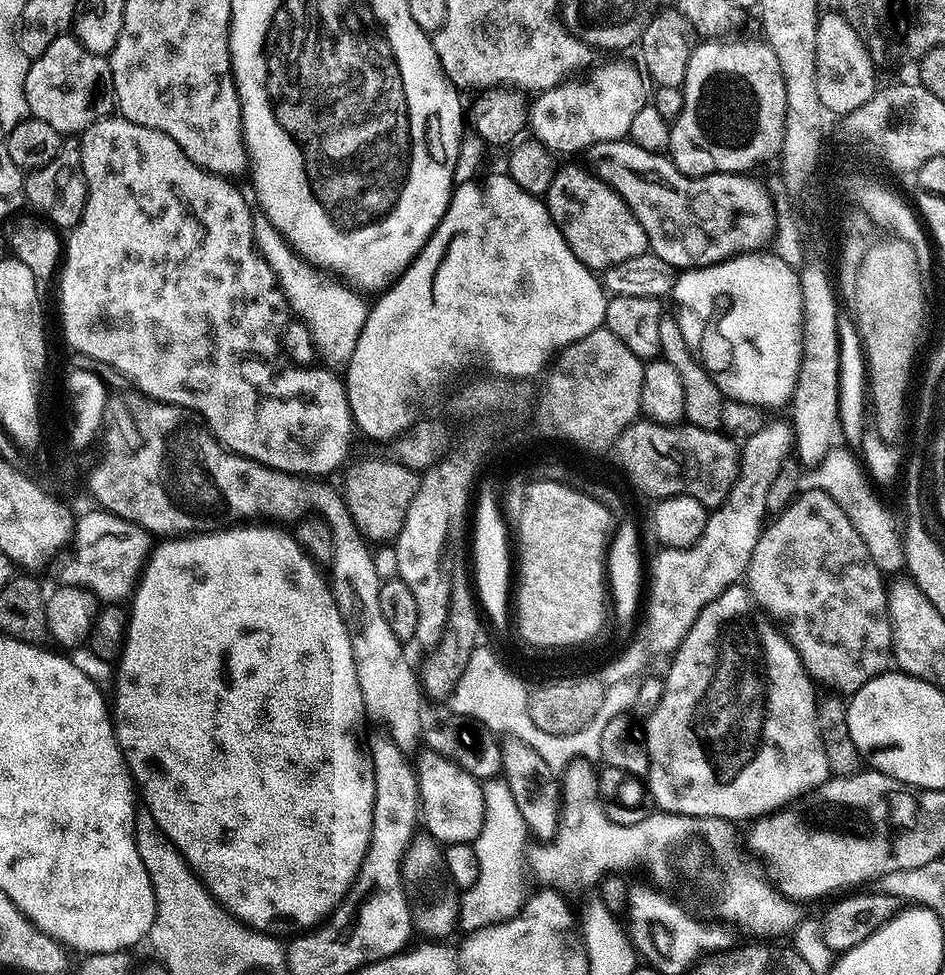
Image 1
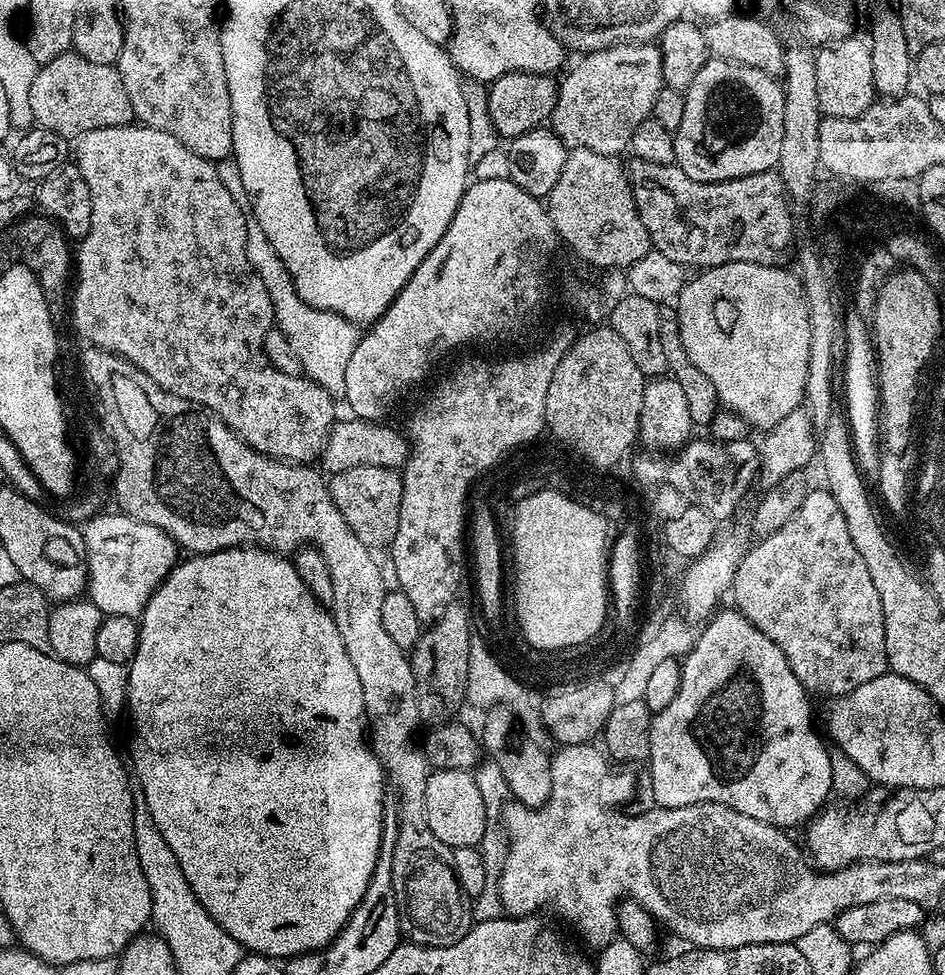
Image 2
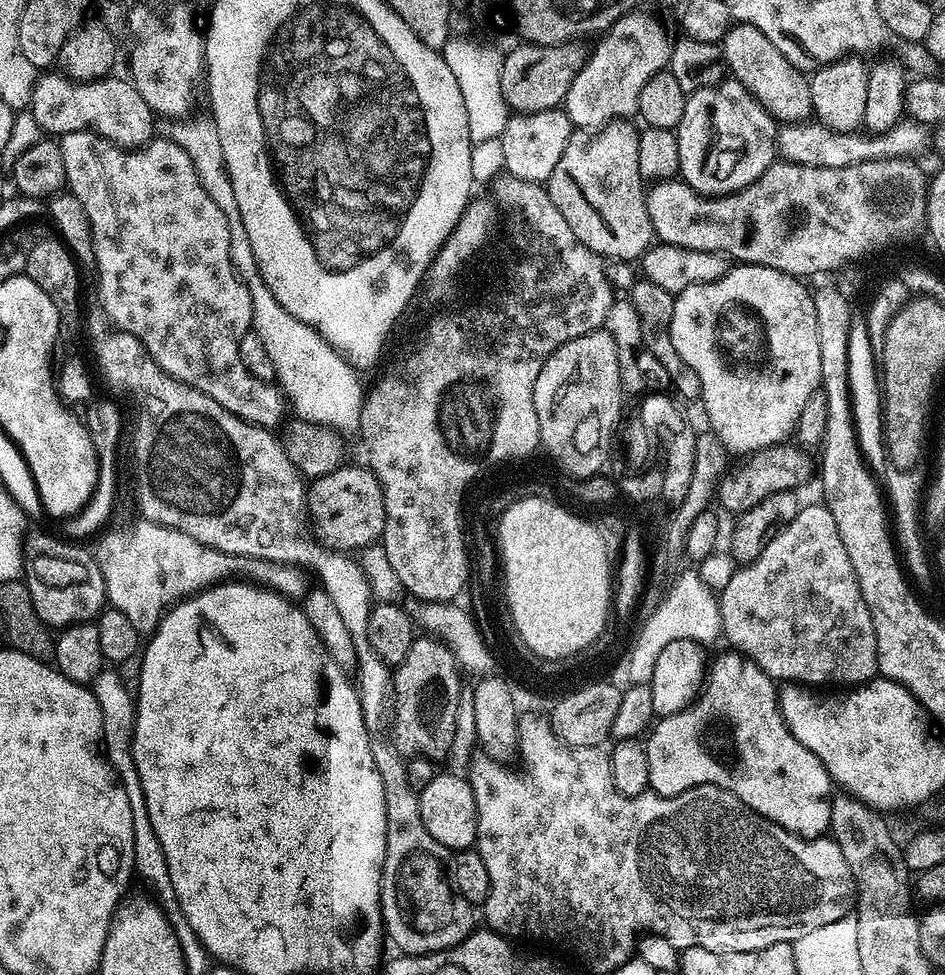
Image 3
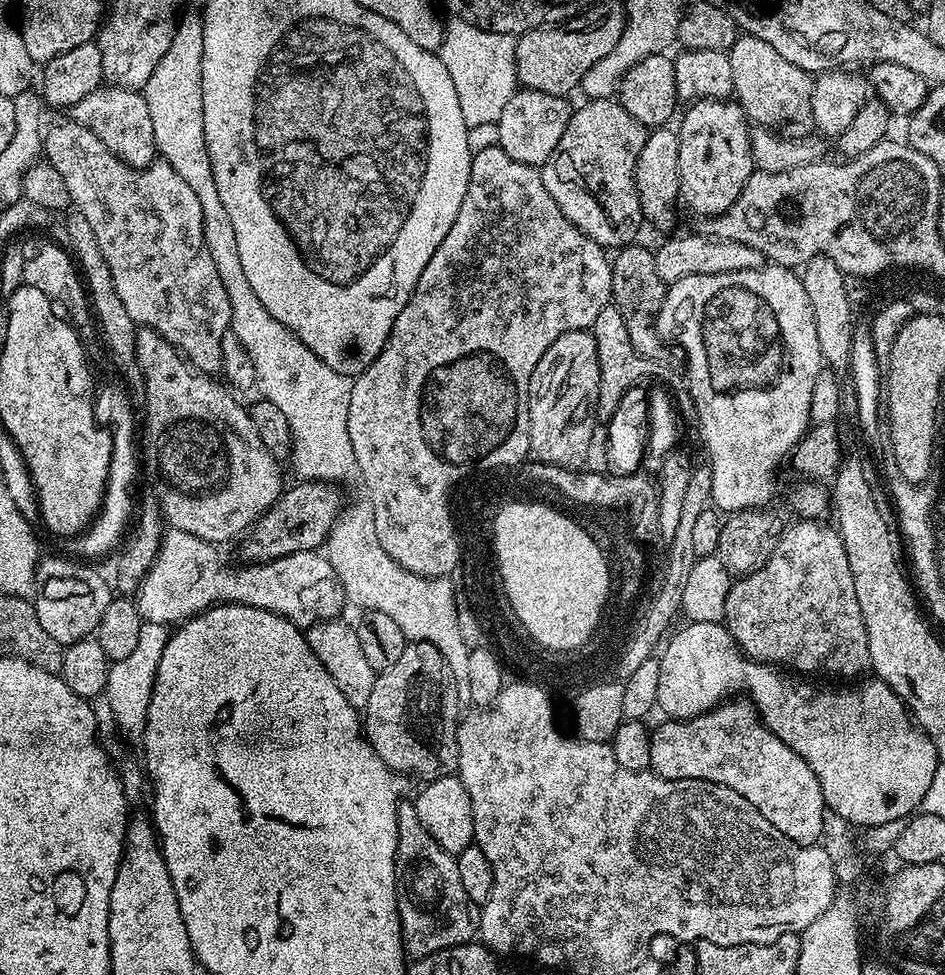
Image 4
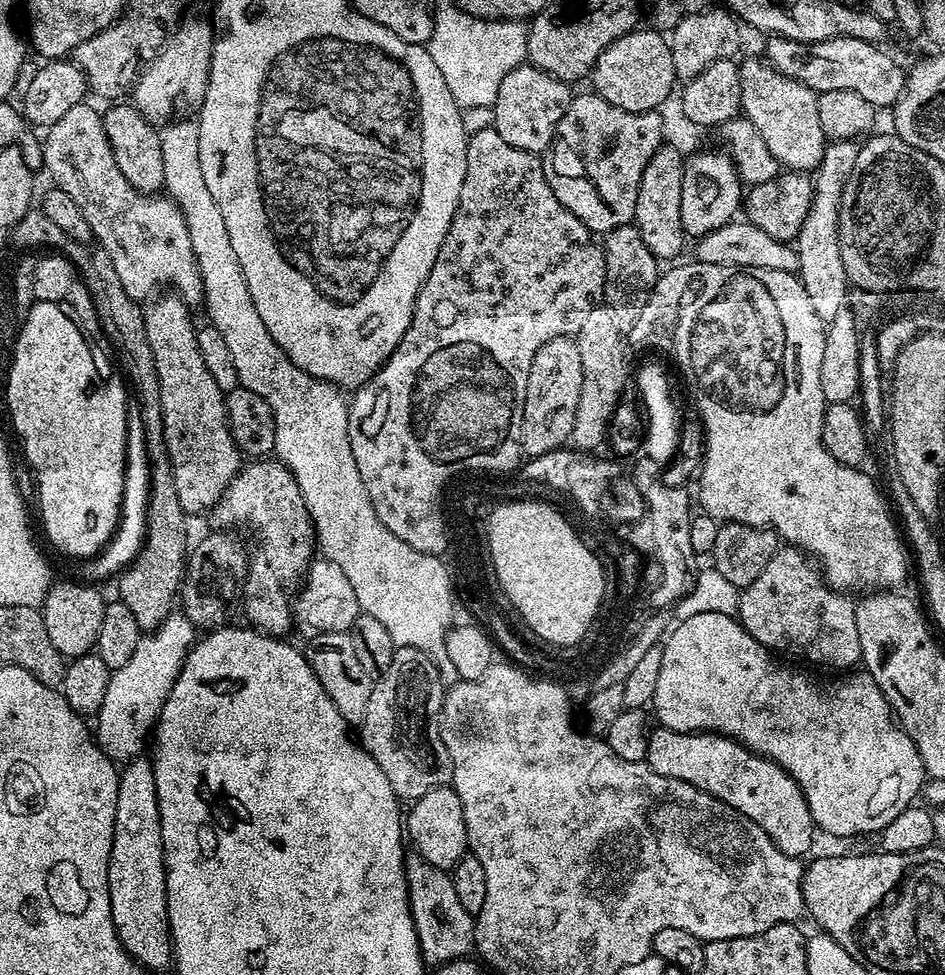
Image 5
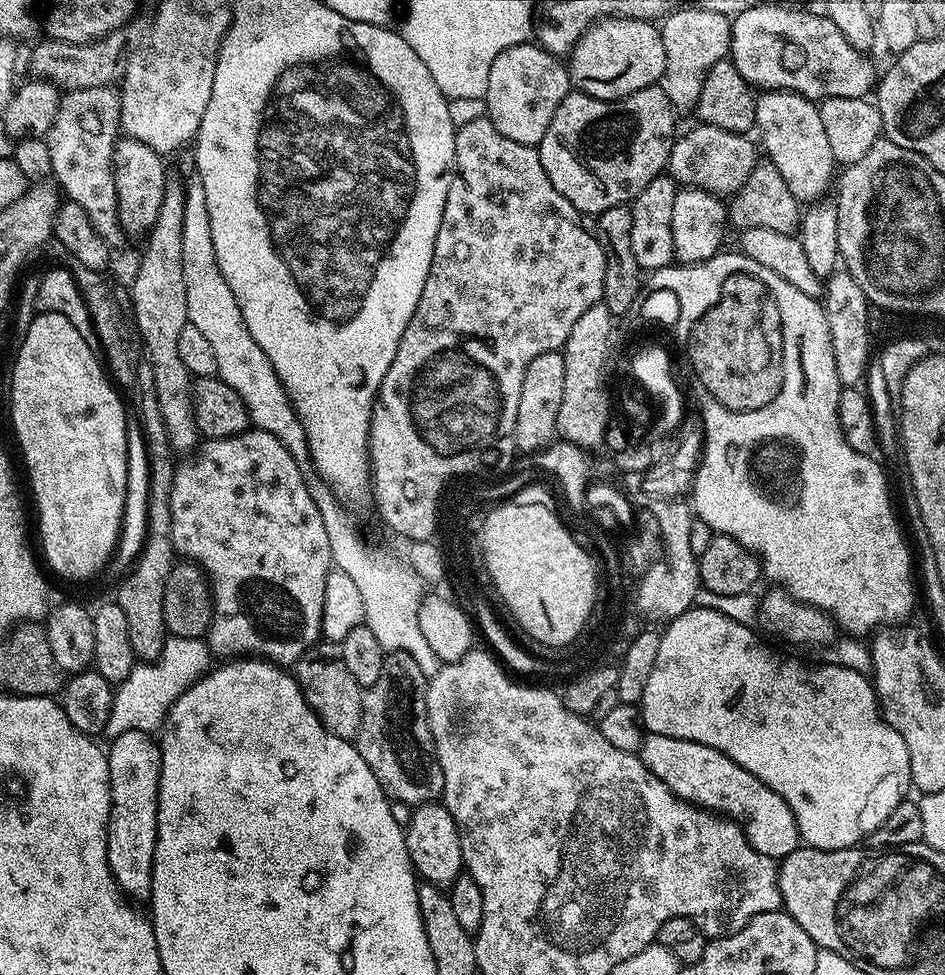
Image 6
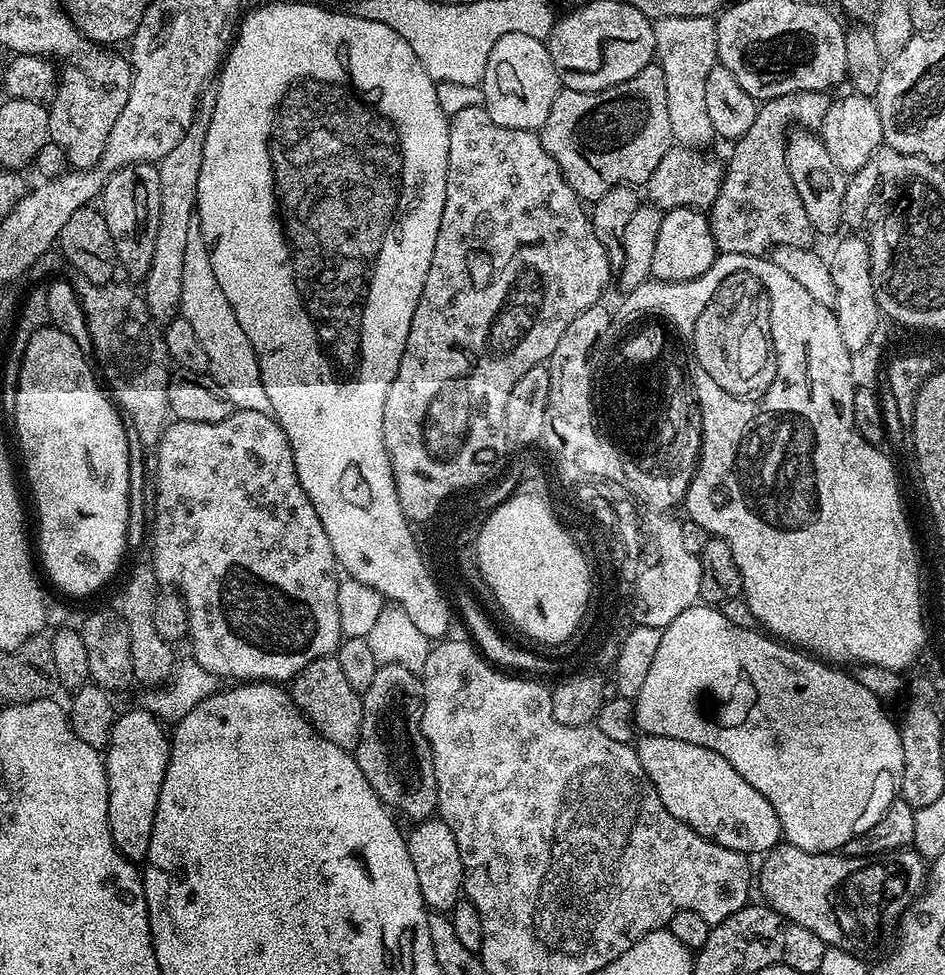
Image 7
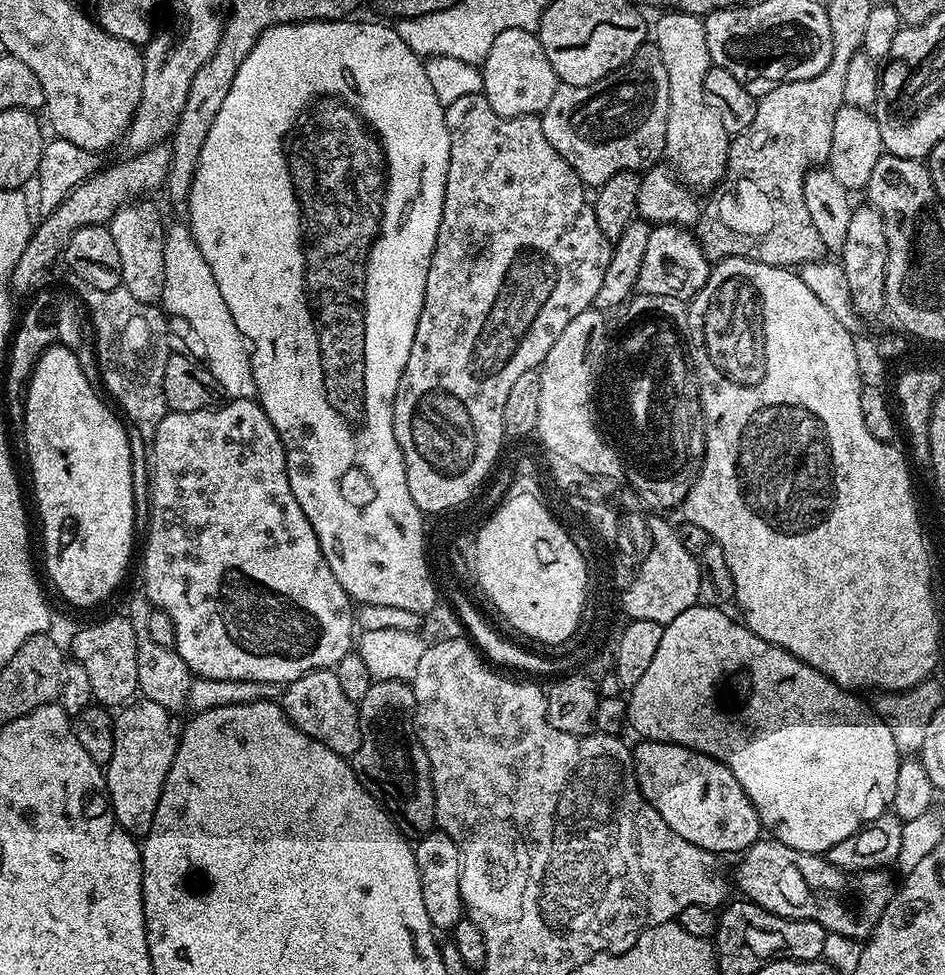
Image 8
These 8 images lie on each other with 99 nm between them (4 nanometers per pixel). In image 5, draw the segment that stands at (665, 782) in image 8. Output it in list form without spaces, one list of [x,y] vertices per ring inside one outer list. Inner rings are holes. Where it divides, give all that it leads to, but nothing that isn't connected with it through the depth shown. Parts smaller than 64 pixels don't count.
[[[653,727],[648,733],[648,767],[654,769],[659,776],[666,778],[678,778],[682,782],[690,782],[698,790],[710,793],[714,798],[726,802],[738,814],[750,818],[750,822],[758,822],[762,830],[787,856],[803,857],[803,852],[812,848],[812,832],[814,825],[810,806],[802,794],[800,785],[796,783],[789,772],[784,771],[765,756],[759,756],[757,752],[751,752],[744,748],[737,740],[731,740],[728,736],[720,736],[717,732],[675,732],[669,728]]]

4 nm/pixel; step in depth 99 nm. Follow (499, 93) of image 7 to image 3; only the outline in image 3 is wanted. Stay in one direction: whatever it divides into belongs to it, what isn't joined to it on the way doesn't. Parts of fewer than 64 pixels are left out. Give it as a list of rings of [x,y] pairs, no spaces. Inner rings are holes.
[[[563,107],[509,115],[505,130],[499,137],[506,157],[504,172],[526,182],[544,184],[550,178],[550,174],[554,174],[554,166],[558,166],[558,158],[562,158],[562,150],[566,150],[566,142],[572,137],[573,131],[574,126]]]

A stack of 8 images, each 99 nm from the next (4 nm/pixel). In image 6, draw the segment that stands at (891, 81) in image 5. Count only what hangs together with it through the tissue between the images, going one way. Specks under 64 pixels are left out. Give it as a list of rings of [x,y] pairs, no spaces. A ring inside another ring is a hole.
[[[762,2],[742,14],[731,17],[732,65],[746,78],[756,90],[779,90],[796,92],[808,100],[819,102],[826,98],[858,98],[867,97],[878,83],[878,68],[868,61],[865,53],[854,50],[846,38],[842,38],[842,30],[830,22],[830,18],[816,12],[798,12],[794,8],[783,8],[780,4]]]

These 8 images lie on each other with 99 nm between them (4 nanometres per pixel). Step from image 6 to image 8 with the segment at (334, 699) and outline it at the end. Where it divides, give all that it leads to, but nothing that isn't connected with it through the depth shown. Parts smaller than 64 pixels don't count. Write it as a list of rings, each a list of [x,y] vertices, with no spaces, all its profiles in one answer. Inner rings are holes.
[[[320,668],[292,681],[282,692],[284,715],[302,734],[321,740],[334,754],[351,758],[360,745],[360,709],[357,701],[342,694],[335,671]]]

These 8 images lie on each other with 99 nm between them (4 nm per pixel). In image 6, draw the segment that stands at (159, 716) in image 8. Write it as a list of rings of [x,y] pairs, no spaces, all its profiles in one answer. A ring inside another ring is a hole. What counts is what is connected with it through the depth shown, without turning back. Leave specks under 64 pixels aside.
[[[130,730],[111,737],[107,745],[112,809],[108,819],[108,861],[112,877],[125,896],[147,901],[152,894],[154,846],[158,830],[160,793],[160,745],[147,732]]]

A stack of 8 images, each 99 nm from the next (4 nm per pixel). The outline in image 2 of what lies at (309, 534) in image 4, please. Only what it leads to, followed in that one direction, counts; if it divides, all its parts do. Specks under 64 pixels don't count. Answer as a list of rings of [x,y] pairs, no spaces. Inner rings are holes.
[[[366,465],[334,473],[327,481],[328,492],[342,518],[346,518],[346,526],[350,526],[370,550],[387,549],[394,542],[394,534],[398,534],[398,514],[402,506],[400,478],[397,469]]]

